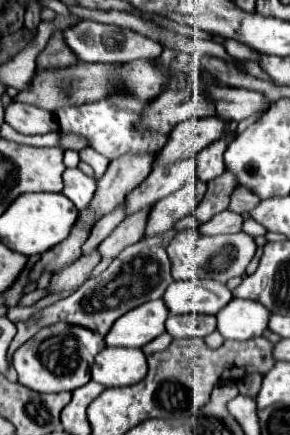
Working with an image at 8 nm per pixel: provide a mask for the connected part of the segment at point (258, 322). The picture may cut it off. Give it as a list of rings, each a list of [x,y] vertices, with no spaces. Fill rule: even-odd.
[[[231,299],[221,313],[217,313],[217,331],[225,339],[245,341],[263,335],[269,321],[269,311],[249,299]]]

